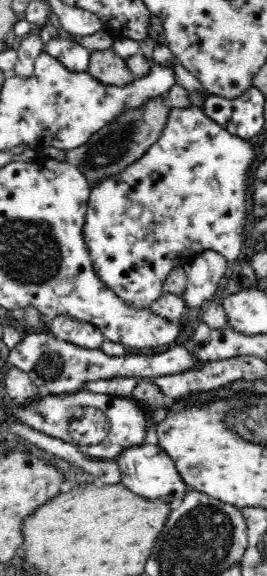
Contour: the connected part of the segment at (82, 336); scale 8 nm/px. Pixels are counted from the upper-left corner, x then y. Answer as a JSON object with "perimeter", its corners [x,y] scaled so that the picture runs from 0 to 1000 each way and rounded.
{"perimeter":[[[221,547],[187,556],[184,576],[221,590],[266,595],[315,606],[375,606],[397,592],[375,569],[270,549]]]}

